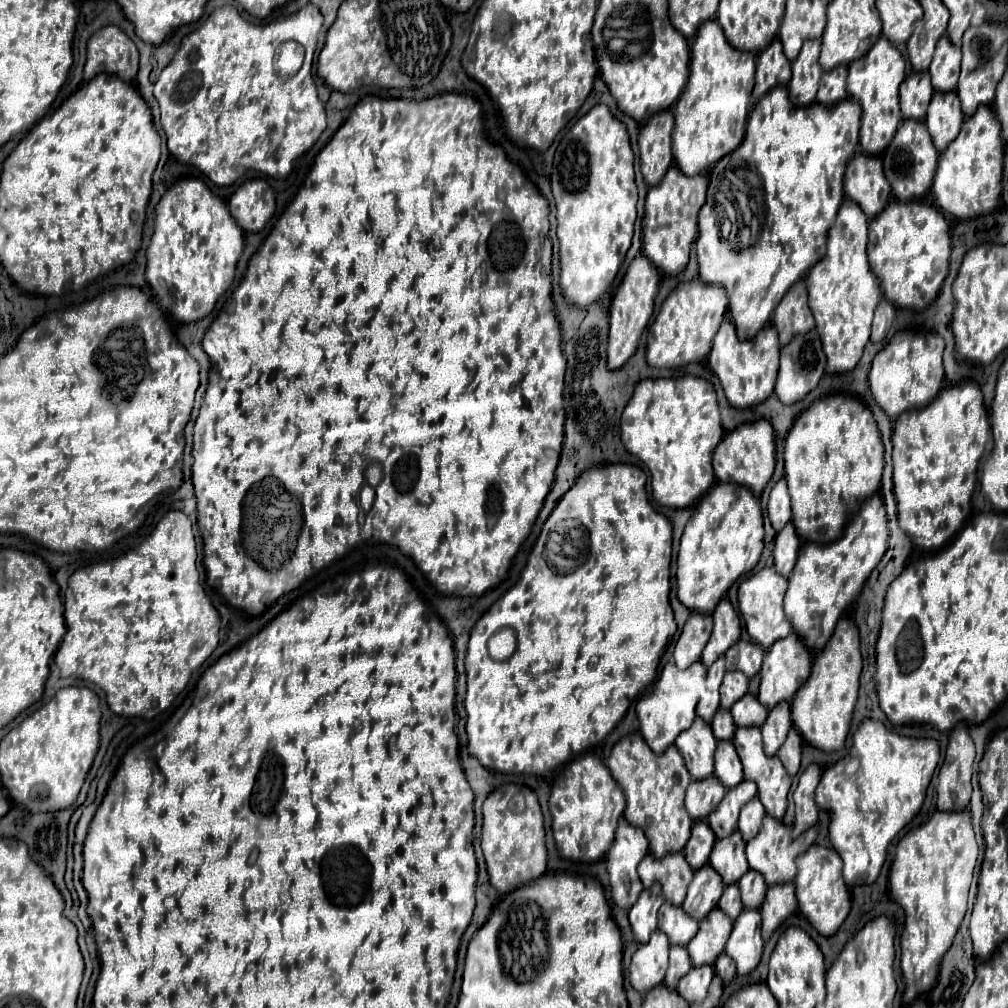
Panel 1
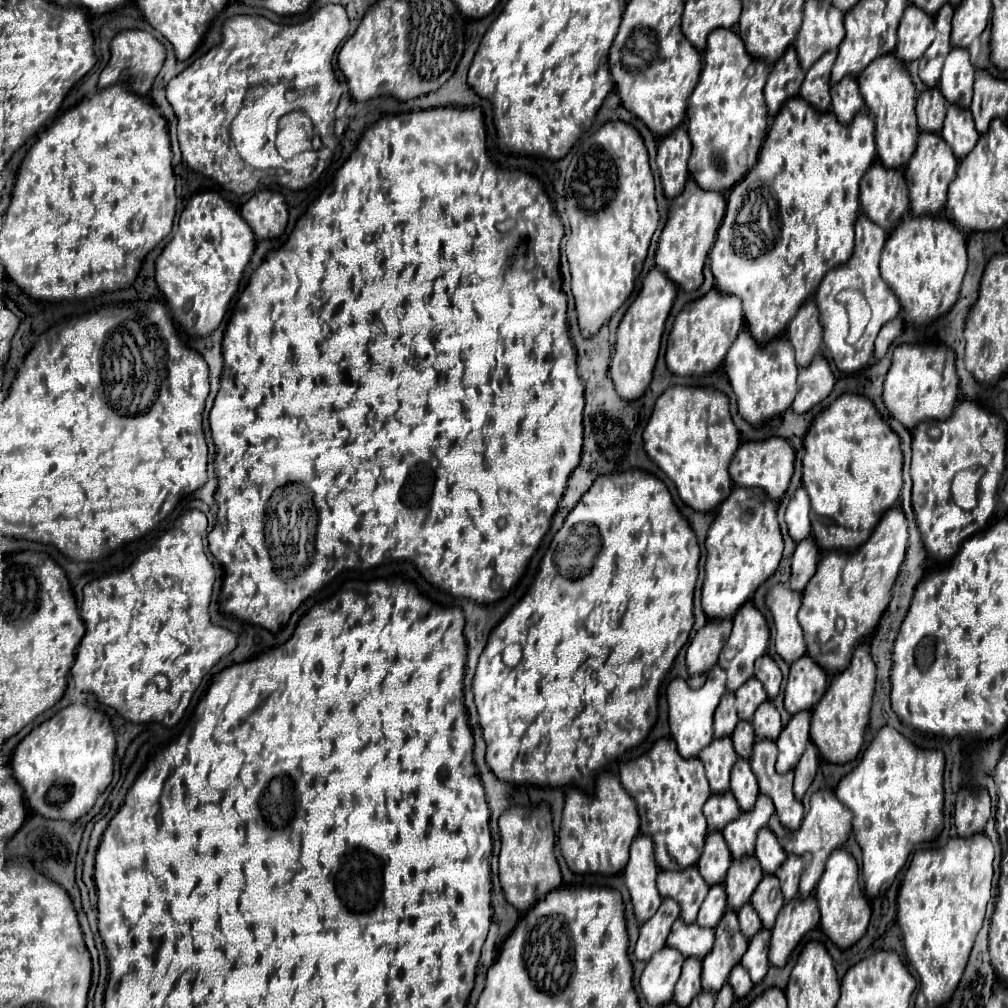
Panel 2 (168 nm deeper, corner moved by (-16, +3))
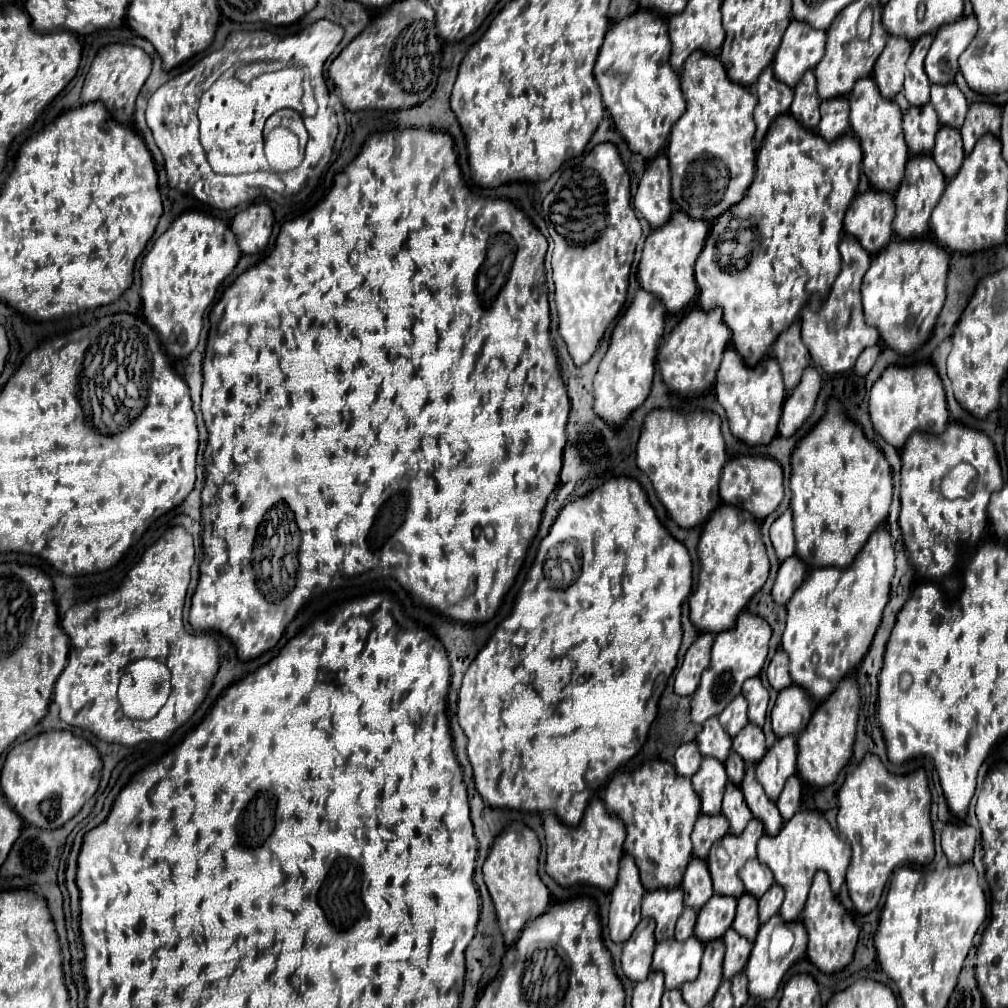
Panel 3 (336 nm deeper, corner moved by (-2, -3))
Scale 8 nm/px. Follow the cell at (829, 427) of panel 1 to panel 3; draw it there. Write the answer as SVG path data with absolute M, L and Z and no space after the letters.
M830 398L820 422L792 452L790 490L796 556L808 568L846 568L868 536L886 522L892 502L892 472L888 460L866 438L862 426L846 416L836 398Z

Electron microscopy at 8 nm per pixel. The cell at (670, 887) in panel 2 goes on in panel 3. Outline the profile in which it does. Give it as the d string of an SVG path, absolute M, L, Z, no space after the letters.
M676 888L648 890L642 898L642 916L656 920L656 942L670 940L684 910L684 894Z

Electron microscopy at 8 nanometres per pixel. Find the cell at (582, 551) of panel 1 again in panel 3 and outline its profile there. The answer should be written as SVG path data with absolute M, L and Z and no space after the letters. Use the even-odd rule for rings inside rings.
M628 476L612 478L610 482L606 482L606 486L600 486L598 490L592 490L586 498L578 498L562 508L562 514L558 514L548 536L540 542L536 560L528 572L524 586L518 592L512 614L496 628L492 638L478 652L478 656L466 670L458 692L458 722L464 734L468 736L468 760L474 768L474 784L486 804L494 808L512 808L512 810L552 810L568 826L576 826L580 822L588 800L600 788L600 784L604 784L606 778L620 764L628 762L646 742L648 728L656 718L658 698L664 692L666 680L676 666L676 654L682 642L680 610L690 590L692 590L692 562L688 550L660 524L638 480ZM570 544L574 556L566 560L562 556L566 554L566 550L570 550L566 548Z

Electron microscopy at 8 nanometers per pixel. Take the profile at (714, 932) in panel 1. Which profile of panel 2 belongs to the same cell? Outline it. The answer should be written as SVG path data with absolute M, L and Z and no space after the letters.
M726 912L716 926L716 942L712 954L702 962L702 986L710 992L720 992L728 982L730 970L740 964L748 942L738 928L736 912Z

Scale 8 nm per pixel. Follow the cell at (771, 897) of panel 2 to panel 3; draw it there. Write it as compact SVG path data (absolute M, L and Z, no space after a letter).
M742 894L738 898L738 910L736 910L736 918L732 928L746 936L750 942L754 942L758 928L760 928L760 920L758 920L758 898L754 898L752 894Z

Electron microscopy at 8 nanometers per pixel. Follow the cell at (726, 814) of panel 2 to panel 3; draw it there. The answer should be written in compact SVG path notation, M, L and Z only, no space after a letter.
M700 814L698 822L696 822L694 830L692 830L694 856L706 858L712 842L720 840L726 832L728 832L728 822L726 822L726 818L722 814L716 814L716 816Z

